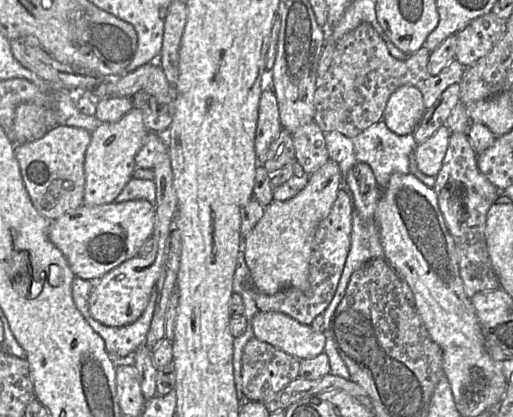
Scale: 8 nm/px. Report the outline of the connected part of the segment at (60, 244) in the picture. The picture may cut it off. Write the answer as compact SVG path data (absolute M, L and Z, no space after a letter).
M145 199L102 205L87 205L83 203L81 206L69 210L57 219L52 220L48 237L62 251L76 277L97 281L111 269L137 255L140 246L153 233L154 217L155 207Z

